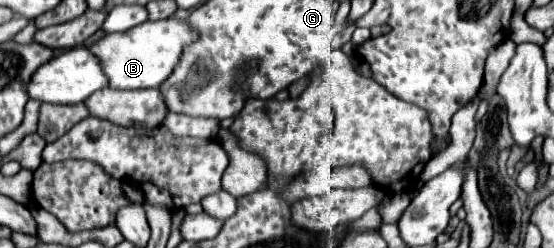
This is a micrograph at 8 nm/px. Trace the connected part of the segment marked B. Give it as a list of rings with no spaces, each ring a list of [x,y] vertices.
[[[162,19],[162,21],[146,21],[138,27],[132,27],[124,33],[102,35],[98,41],[90,45],[90,51],[102,59],[102,71],[106,71],[110,89],[148,89],[160,87],[162,81],[178,65],[182,49],[194,41],[194,33],[190,31],[186,19]]]

